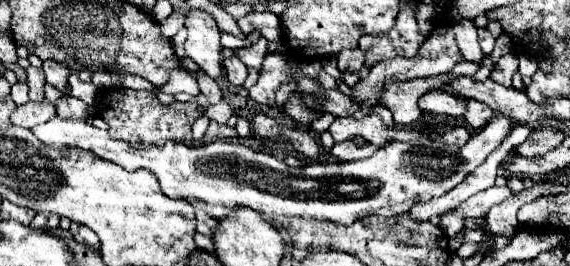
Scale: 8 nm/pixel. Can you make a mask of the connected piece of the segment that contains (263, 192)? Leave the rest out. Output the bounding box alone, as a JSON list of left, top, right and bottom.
[32,114,514,224]

